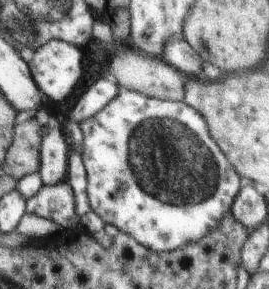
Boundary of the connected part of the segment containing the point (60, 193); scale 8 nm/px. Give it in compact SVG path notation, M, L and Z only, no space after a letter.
M67 181L43 187L26 201L26 212L49 219L65 229L74 229L80 221L77 215L75 194Z

